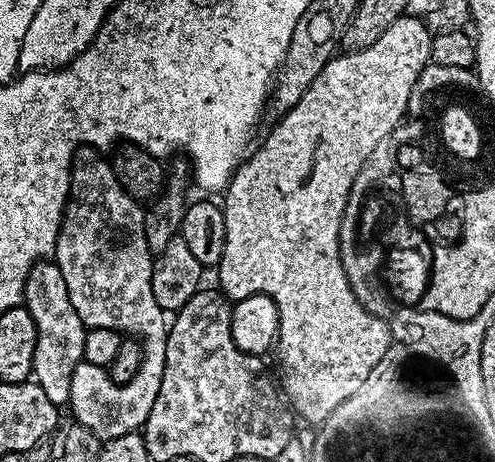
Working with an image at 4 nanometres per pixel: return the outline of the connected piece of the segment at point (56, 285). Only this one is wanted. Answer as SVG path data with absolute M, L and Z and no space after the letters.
M43 259L31 267L26 280L24 304L32 315L38 332L33 380L42 388L44 395L52 399L54 405L65 406L72 386L72 373L83 361L87 328L83 325L80 315L76 315L76 307L72 307L72 299L68 299L64 275L53 260Z

